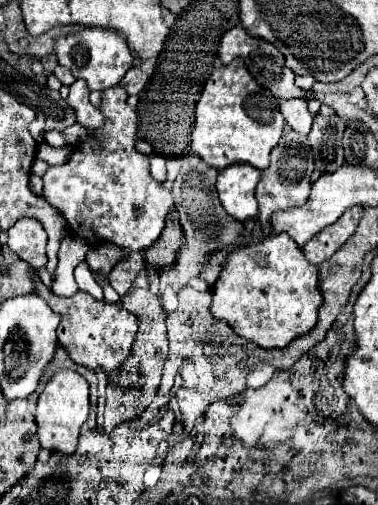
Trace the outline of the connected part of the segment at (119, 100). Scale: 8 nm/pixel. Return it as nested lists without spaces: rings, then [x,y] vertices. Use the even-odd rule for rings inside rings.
[[[112,86],[110,90],[102,92],[102,104],[98,110],[104,116],[104,126],[96,130],[88,128],[86,138],[74,148],[74,154],[70,154],[62,166],[50,166],[42,176],[44,198],[62,212],[70,232],[88,244],[116,244],[122,250],[122,258],[128,258],[132,252],[146,250],[150,244],[154,244],[166,226],[166,216],[174,210],[170,190],[150,176],[148,156],[136,150],[136,142],[140,140],[138,114],[128,106],[126,100],[128,94],[122,90],[122,86]]]

